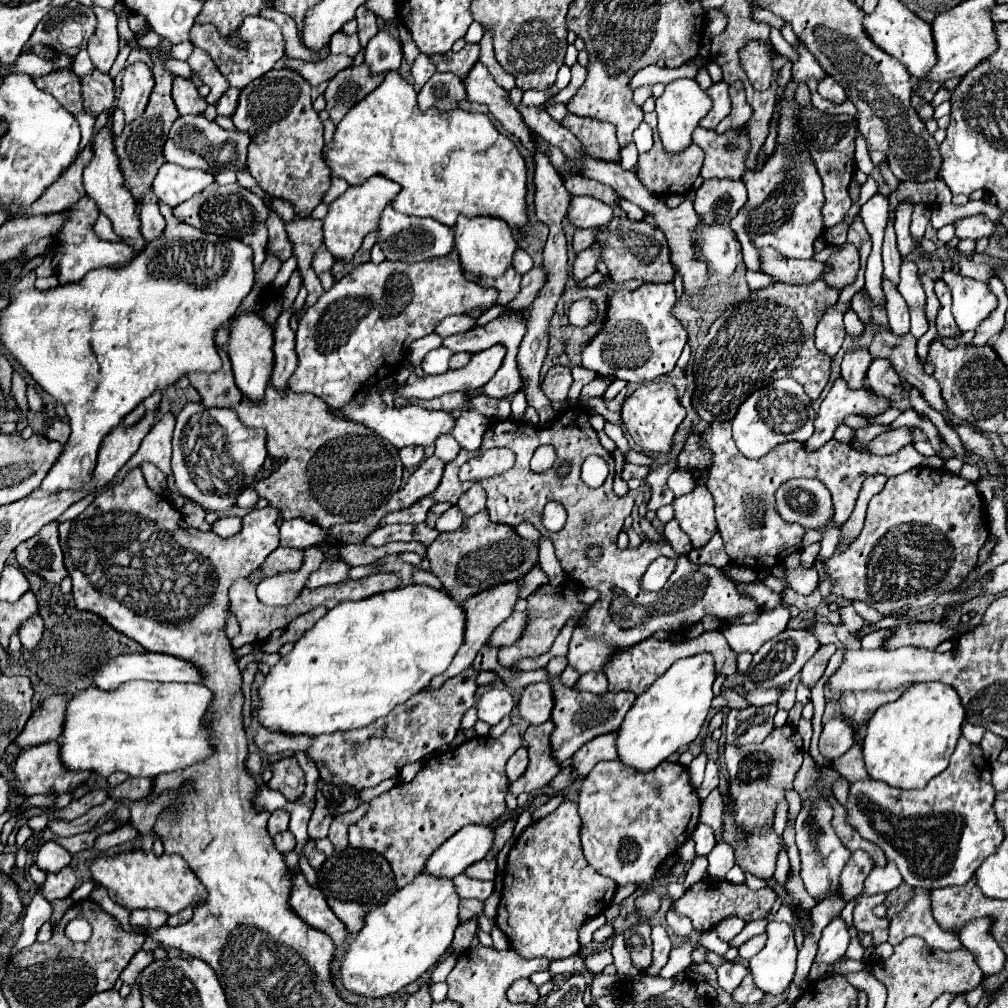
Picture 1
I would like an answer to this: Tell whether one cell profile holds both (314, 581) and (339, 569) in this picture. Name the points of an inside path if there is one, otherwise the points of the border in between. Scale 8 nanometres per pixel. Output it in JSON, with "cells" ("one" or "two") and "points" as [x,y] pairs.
{"cells":"one","points":[[327,578]]}

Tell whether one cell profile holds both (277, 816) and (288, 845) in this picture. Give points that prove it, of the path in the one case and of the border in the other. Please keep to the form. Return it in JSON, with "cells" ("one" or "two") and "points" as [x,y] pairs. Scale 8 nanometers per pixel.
{"cells":"two","points":[[273,838],[275,838],[276,835],[279,835],[280,833],[289,830]]}

